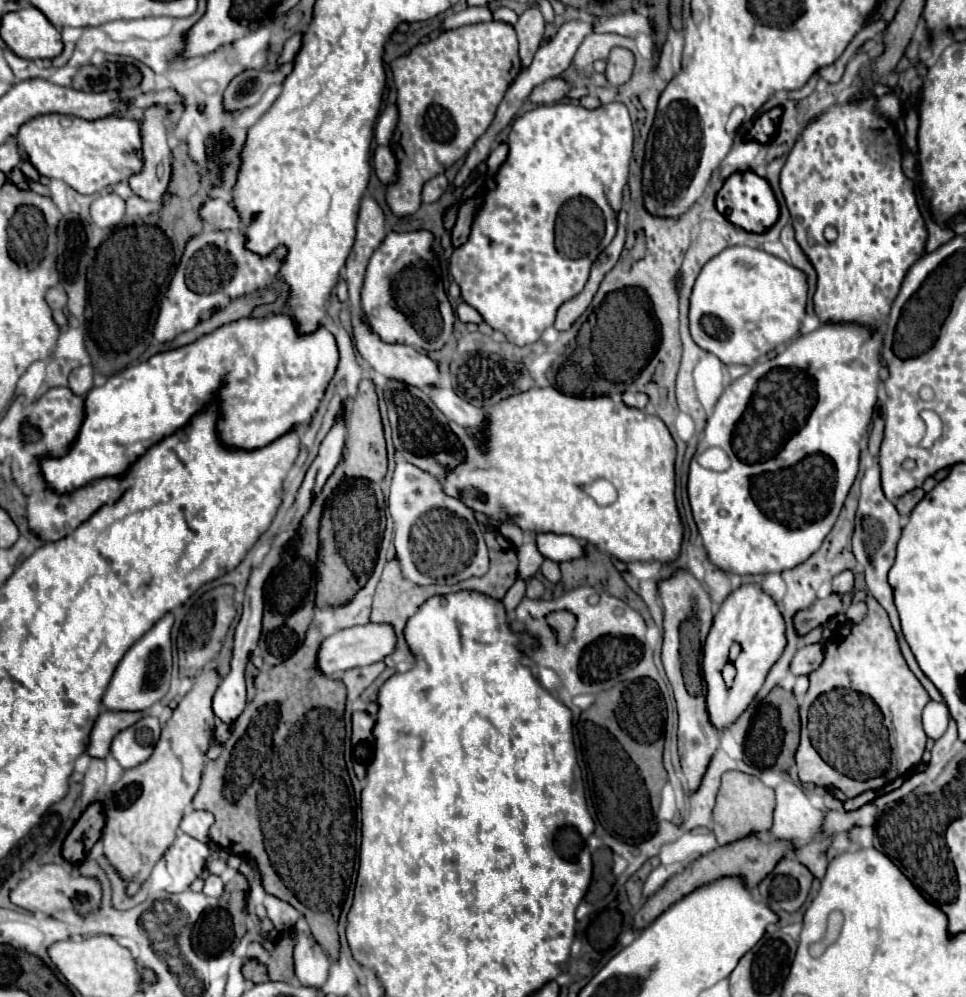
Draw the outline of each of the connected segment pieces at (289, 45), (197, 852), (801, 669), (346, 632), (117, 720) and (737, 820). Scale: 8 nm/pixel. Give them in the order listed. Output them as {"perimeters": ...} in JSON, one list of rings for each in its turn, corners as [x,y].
{"perimeters":[[[[302,33],[296,34],[294,37],[288,39],[284,45],[282,54],[278,59],[278,65],[282,66],[294,59],[299,49],[301,48]]],[[[185,833],[175,839],[175,843],[165,853],[167,869],[173,877],[171,893],[189,889],[189,885],[203,873],[207,853],[211,853],[207,843],[201,843]]],[[[803,645],[797,649],[789,671],[793,675],[809,675],[823,663],[823,645]]],[[[387,623],[355,625],[355,627],[343,629],[331,637],[327,637],[321,643],[321,649],[317,653],[317,665],[325,675],[335,675],[335,673],[347,671],[351,667],[371,665],[371,663],[383,661],[395,649],[397,649],[397,635],[395,635],[395,629],[391,629],[391,625],[387,625]]],[[[105,709],[99,715],[99,719],[91,731],[91,743],[87,747],[87,753],[91,757],[99,757],[99,759],[107,757],[113,737],[119,731],[127,729],[129,725],[135,725],[135,721],[139,721],[141,717],[143,717],[143,713],[119,713],[119,711]]],[[[725,771],[721,777],[717,803],[713,809],[713,821],[715,821],[713,833],[717,837],[717,843],[727,845],[727,843],[747,837],[749,833],[769,831],[773,823],[773,817],[771,817],[773,809],[775,809],[775,793],[771,787],[763,785],[761,779],[741,773],[741,771]]]]}

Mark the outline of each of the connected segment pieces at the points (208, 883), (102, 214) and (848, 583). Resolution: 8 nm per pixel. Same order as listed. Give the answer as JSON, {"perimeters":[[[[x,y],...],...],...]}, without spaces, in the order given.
{"perimeters":[[[[209,875],[209,877],[205,879],[205,887],[203,887],[203,893],[205,893],[207,897],[219,897],[219,895],[223,893],[223,887],[225,887],[225,883],[223,883],[223,879],[221,879],[221,877]]],[[[105,193],[91,203],[91,219],[97,227],[115,227],[125,215],[125,201],[117,193]]],[[[843,571],[843,573],[833,577],[833,591],[835,593],[845,595],[851,589],[853,589],[853,573],[851,571]]]]}

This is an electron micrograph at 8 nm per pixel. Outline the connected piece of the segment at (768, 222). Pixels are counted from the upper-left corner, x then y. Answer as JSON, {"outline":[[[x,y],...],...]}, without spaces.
{"outline":[[[743,171],[743,173],[733,173],[717,193],[717,209],[721,215],[725,215],[731,223],[743,227],[745,231],[751,233],[765,233],[779,217],[779,205],[775,201],[775,195],[769,187],[769,183],[755,175],[753,171]]]}

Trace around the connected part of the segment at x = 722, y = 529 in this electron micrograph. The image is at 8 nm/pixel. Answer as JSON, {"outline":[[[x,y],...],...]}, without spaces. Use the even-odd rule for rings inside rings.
{"outline":[[[823,323],[817,331],[811,331],[807,335],[797,337],[791,345],[785,347],[779,355],[773,359],[767,359],[763,363],[757,363],[751,367],[743,377],[735,379],[719,397],[713,413],[707,419],[707,427],[703,431],[703,437],[697,445],[697,453],[705,451],[707,447],[723,447],[727,449],[727,455],[731,459],[731,467],[723,473],[703,469],[697,459],[691,461],[691,471],[689,471],[689,501],[693,509],[693,517],[697,523],[697,529],[703,537],[707,555],[713,565],[723,567],[725,571],[733,571],[739,575],[757,575],[757,573],[781,573],[785,569],[793,569],[799,563],[803,563],[809,555],[813,555],[819,545],[823,543],[825,535],[831,531],[833,523],[837,521],[837,515],[843,507],[843,501],[857,477],[857,465],[859,465],[859,441],[863,433],[867,431],[867,425],[871,421],[875,403],[877,403],[877,383],[879,383],[879,371],[881,371],[881,343],[883,343],[883,333],[873,331],[867,325],[861,323]]]}

